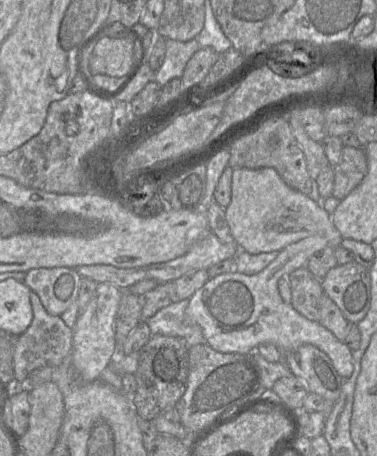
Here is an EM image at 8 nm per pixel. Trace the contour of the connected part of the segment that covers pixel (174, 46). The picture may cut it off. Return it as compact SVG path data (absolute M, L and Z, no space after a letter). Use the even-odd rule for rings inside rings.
M165 39L166 53L164 61L157 72L154 81L164 86L174 78L181 78L189 59L202 47L196 39L178 41Z

